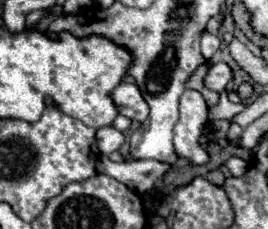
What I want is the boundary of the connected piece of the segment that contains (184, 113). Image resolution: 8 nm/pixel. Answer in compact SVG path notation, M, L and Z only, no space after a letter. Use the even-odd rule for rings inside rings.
M184 91L180 97L180 119L174 127L174 149L176 155L190 159L194 165L202 165L208 161L206 149L198 143L198 135L206 125L206 105L192 103L192 91ZM204 111L204 113L196 113Z

